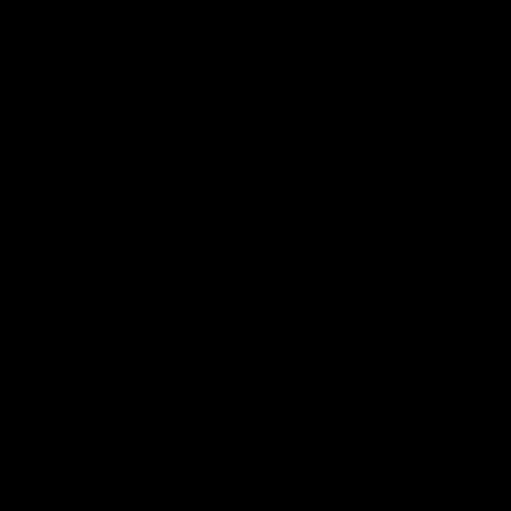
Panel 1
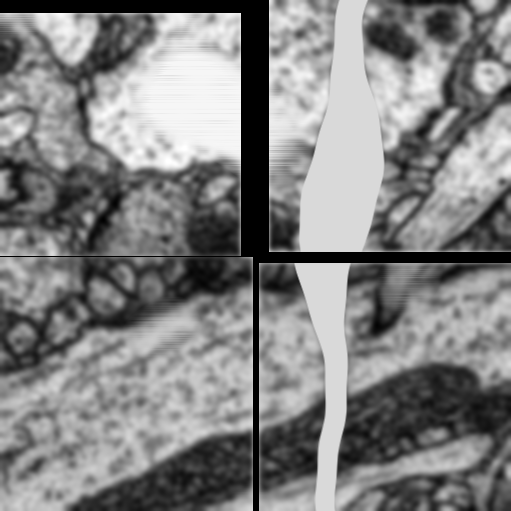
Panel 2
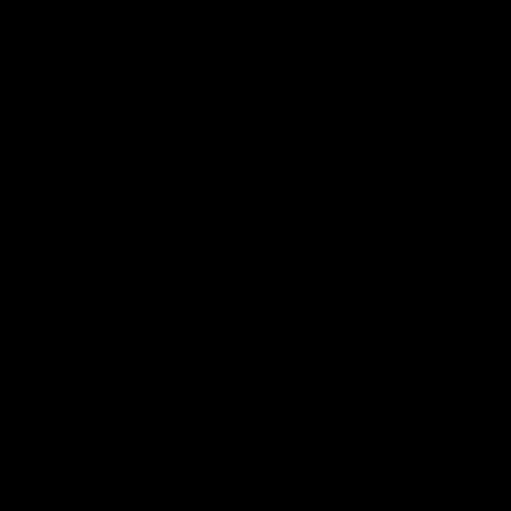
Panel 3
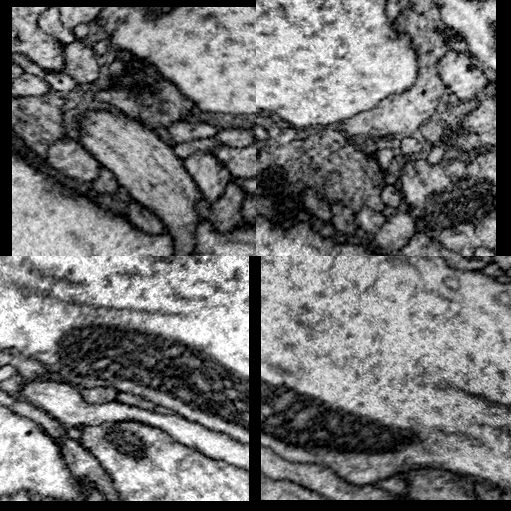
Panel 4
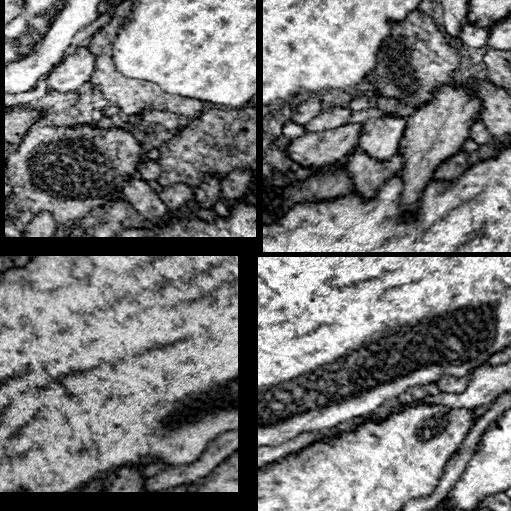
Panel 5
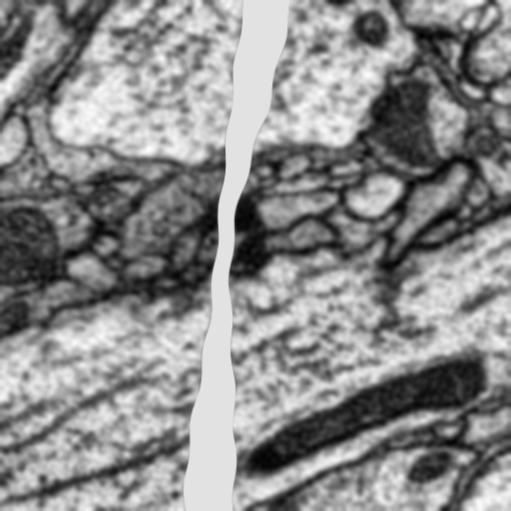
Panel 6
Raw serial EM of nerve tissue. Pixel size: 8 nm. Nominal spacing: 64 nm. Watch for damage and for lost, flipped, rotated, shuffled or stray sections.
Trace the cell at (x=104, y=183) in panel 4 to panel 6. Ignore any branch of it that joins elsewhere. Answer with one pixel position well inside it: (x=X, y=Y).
(x=479, y=194)

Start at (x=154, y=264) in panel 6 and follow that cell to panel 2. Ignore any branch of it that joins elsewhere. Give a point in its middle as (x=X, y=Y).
(x=125, y=276)

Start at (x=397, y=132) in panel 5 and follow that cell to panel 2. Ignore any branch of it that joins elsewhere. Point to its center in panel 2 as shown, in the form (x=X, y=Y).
(x=400, y=212)

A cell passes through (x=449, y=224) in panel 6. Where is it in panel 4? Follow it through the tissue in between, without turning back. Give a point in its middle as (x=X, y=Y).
(x=139, y=218)

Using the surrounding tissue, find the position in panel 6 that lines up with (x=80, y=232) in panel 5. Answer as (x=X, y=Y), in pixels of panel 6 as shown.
(x=20, y=314)

